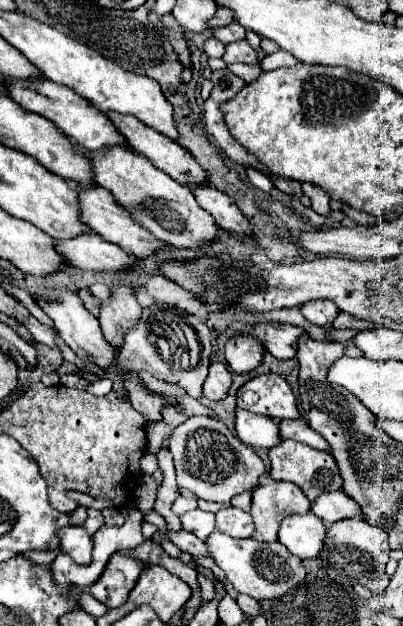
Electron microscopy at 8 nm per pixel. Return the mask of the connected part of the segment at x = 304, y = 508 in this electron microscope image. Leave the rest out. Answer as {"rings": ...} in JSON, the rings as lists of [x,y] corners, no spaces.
{"rings":[[[285,481],[257,485],[251,499],[251,517],[255,525],[253,539],[263,543],[277,541],[277,531],[285,517],[295,513],[307,513],[311,509],[311,503],[303,495],[303,491],[297,485]]]}

